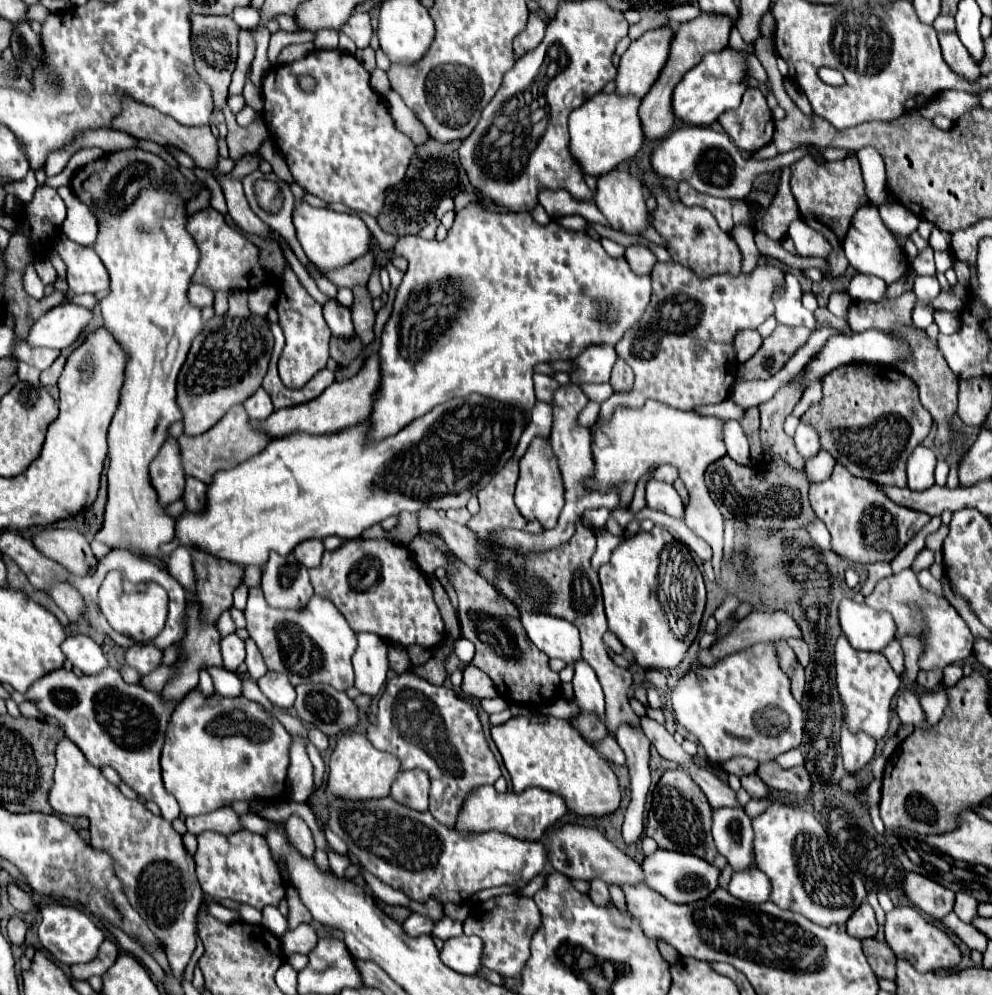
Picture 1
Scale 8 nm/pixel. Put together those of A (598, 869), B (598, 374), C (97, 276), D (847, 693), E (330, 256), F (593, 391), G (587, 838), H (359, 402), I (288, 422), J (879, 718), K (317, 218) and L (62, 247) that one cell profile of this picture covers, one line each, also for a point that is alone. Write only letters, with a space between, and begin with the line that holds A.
A G
B
C L
D J
E K
F
H I

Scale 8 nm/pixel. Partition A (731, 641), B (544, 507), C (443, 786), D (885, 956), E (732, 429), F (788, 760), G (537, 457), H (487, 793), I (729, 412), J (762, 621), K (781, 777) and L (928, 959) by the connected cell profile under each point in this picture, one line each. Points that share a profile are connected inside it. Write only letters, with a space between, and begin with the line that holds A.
A J
B G
C
D
E
F
H
I
K
L

